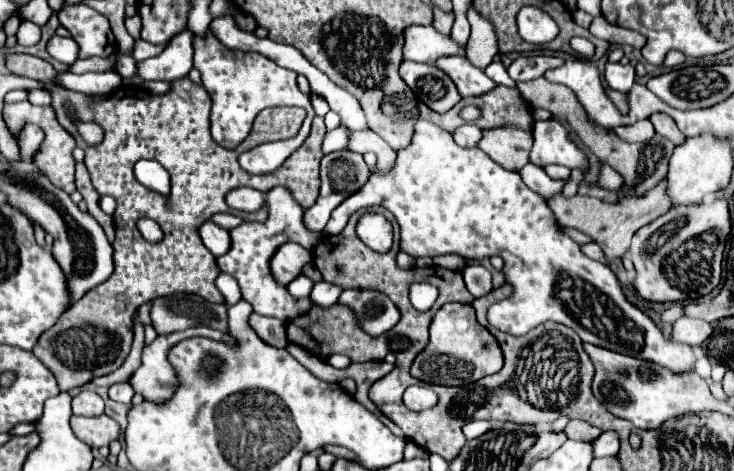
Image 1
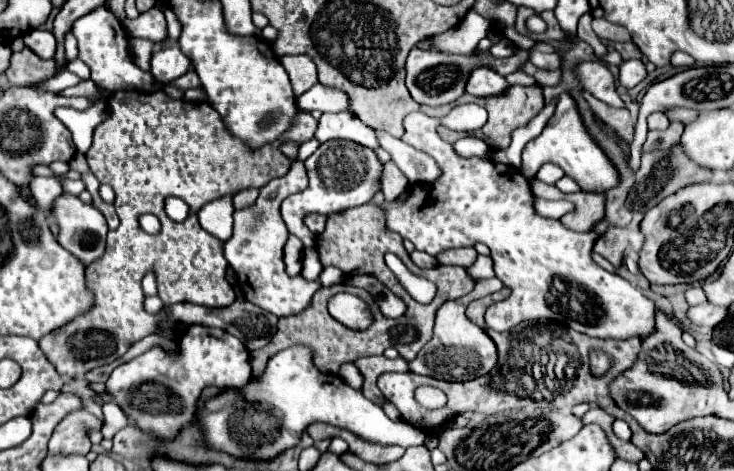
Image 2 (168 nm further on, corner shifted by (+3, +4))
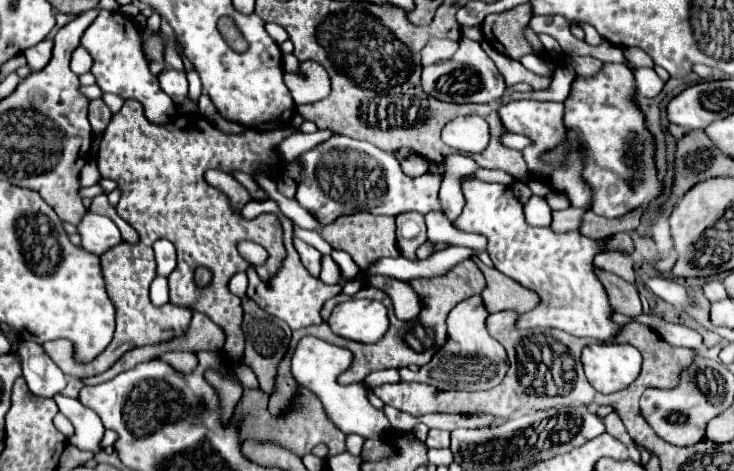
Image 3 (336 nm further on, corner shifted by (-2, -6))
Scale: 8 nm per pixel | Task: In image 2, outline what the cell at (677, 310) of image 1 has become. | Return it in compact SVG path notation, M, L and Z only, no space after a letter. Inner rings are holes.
M692 286L692 288L686 290L686 300L688 300L690 306L696 306L696 304L706 302L706 294L704 294L704 290L700 286Z

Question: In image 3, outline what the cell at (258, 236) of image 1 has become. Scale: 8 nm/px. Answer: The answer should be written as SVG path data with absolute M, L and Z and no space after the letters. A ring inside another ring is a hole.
M251 200L243 210L241 210L241 216L243 218L255 218L263 212L271 212L275 214L279 220L281 220L281 226L283 226L283 244L285 244L285 250L287 250L287 256L281 264L281 268L277 270L277 274L273 274L267 282L267 286L261 286L261 278L257 276L249 276L249 288L247 288L247 296L251 300L257 302L257 306L261 310L267 310L267 314L271 316L277 316L281 320L285 320L289 324L291 330L299 330L299 328L305 328L305 326L313 326L313 324L321 324L321 316L319 316L319 310L321 306L333 298L335 294L341 292L341 286L335 284L335 286L327 286L323 284L319 278L311 278L311 274L303 268L301 260L299 260L299 254L295 252L293 248L293 222L281 214L279 206L275 200Z

